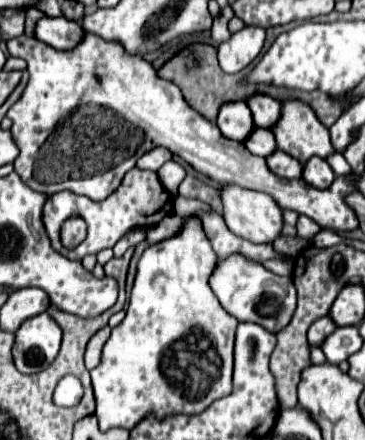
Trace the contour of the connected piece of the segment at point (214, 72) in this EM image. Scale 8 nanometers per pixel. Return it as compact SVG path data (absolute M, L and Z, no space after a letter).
M190 45L184 51L180 51L174 59L170 59L158 75L162 79L168 79L176 83L186 99L186 103L198 111L202 117L206 115L218 115L222 103L232 103L244 99L244 95L250 91L248 87L238 87L236 75L228 75L220 69L218 59L216 59L216 49L210 45Z

